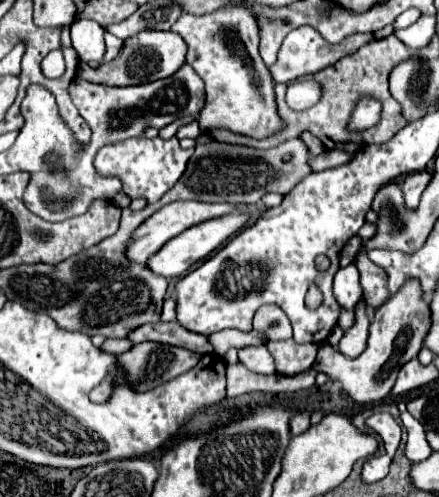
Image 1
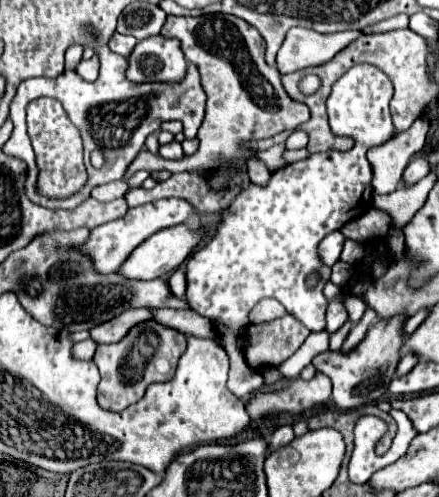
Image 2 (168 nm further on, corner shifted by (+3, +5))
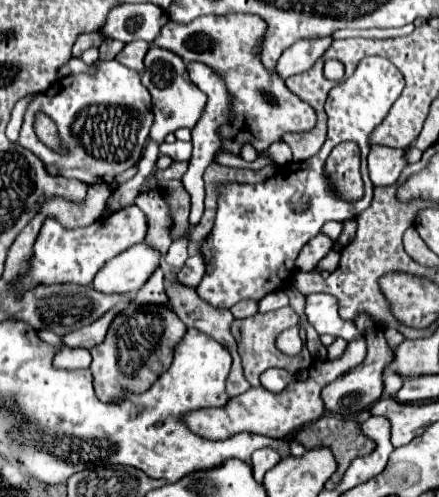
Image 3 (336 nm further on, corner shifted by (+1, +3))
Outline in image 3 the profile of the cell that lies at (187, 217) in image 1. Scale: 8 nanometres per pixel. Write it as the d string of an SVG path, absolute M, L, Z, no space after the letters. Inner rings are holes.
M135 205L119 209L109 217L101 217L91 227L83 229L63 229L55 219L47 219L33 247L35 255L31 259L31 271L27 277L19 281L19 287L29 289L37 283L91 285L91 279L95 279L101 267L115 255L129 249L131 245L141 243L147 235L147 229L149 229L147 215Z

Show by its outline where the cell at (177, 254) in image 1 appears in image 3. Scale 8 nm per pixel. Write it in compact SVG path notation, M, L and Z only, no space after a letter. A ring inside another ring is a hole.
M137 243L111 259L93 279L93 287L101 293L135 293L161 265L161 257L155 247Z

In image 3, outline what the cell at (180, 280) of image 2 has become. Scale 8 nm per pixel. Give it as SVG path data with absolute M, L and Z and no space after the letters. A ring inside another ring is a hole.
M195 255L195 257L189 257L183 265L183 269L177 273L177 281L185 287L197 287L199 285L199 279L203 277L205 273L205 263L203 263L203 257L201 255Z

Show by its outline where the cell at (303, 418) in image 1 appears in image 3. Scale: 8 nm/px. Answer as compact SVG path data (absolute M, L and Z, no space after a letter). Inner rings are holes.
M263 447L263 449L255 451L253 457L251 457L253 477L255 477L257 481L261 481L263 475L265 475L265 471L269 471L271 467L275 467L275 465L279 463L279 459L281 459L279 451L275 451L275 449L271 449L271 447Z

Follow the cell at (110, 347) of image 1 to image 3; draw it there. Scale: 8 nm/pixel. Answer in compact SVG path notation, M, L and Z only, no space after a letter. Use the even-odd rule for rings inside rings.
M61 349L55 355L55 365L61 369L87 369L91 355L87 349Z

